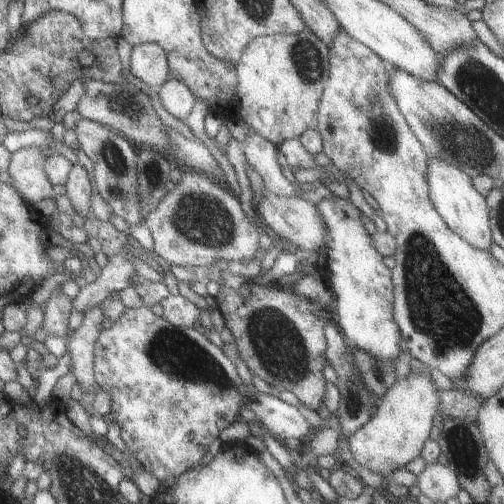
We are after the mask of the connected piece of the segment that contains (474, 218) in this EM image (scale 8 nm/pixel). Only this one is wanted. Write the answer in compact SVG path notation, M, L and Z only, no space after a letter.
M428 159L426 182L428 198L437 215L443 220L448 230L455 234L463 243L474 250L488 251L492 244L488 222L488 213L483 196L480 196L470 184L471 177L467 177L455 166L447 165L436 159Z

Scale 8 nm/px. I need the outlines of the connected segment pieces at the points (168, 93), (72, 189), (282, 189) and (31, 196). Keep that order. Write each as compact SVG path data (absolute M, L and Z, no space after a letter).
M172 79L164 81L159 88L154 90L163 110L173 118L184 122L195 101L193 94L186 87Z
M73 164L63 186L64 195L69 199L75 212L82 218L89 218L88 203L92 184L85 168L81 164Z
M251 132L241 143L247 164L259 174L266 192L277 197L291 197L298 193L296 186L290 184L279 169L277 146Z
M37 147L19 148L10 154L5 168L4 172L9 177L8 185L29 206L56 196L42 170L45 160L46 157Z

